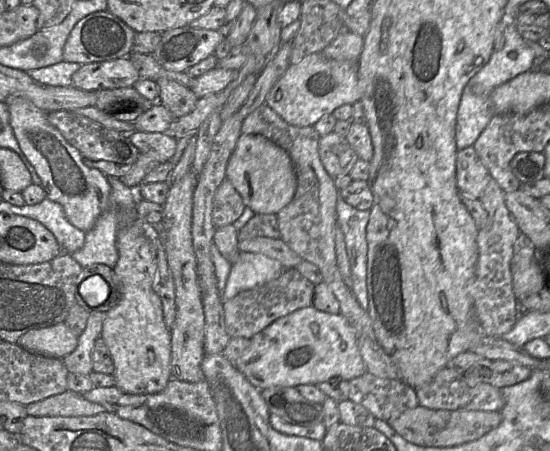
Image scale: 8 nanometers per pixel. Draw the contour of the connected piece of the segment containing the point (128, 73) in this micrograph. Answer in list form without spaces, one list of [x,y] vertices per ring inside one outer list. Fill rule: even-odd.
[[[128,57],[82,64],[72,75],[72,85],[84,91],[132,87],[140,75]]]

